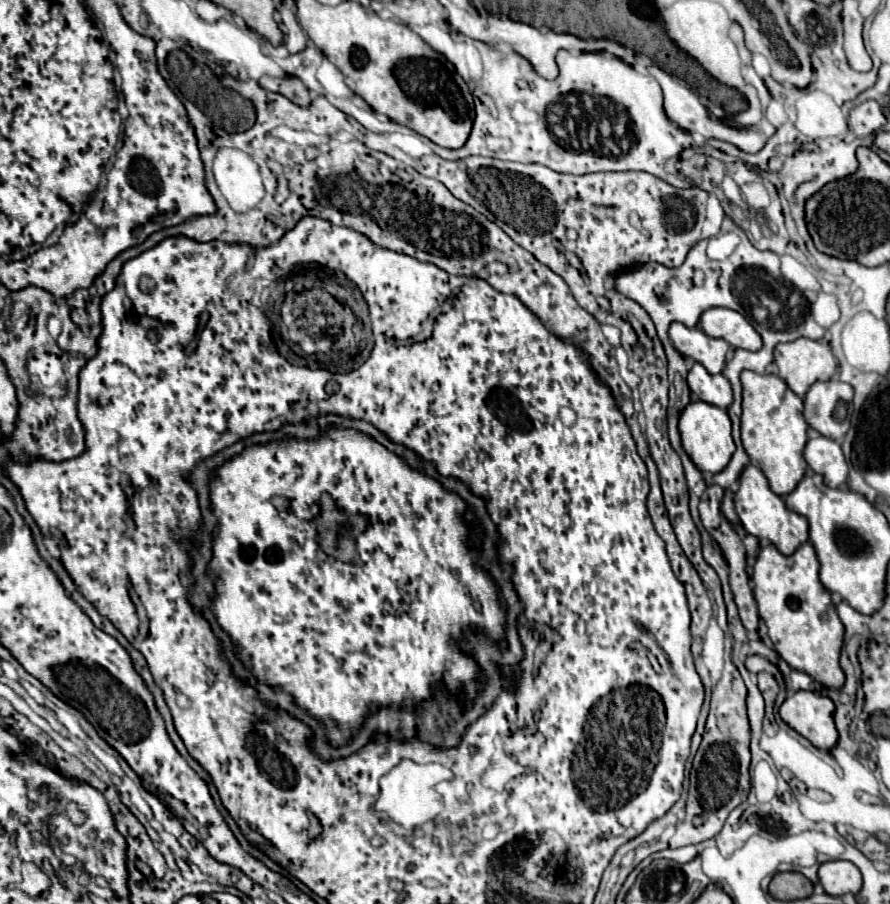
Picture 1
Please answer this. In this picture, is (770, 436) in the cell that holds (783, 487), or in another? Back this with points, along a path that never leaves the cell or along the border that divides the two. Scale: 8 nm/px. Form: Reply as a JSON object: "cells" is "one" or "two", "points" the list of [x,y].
{"cells":"one","points":[[768,448]]}

